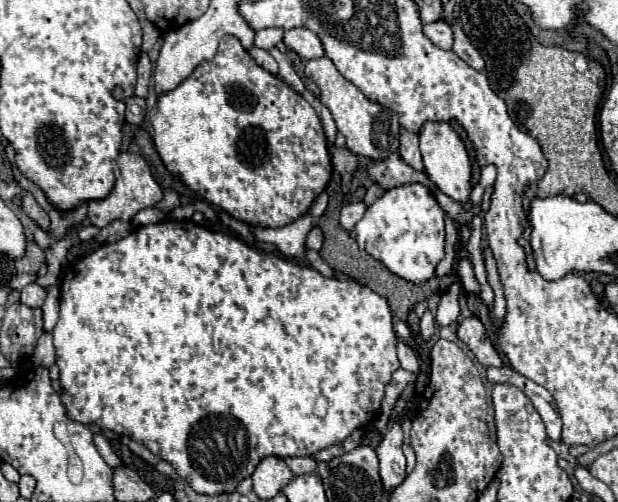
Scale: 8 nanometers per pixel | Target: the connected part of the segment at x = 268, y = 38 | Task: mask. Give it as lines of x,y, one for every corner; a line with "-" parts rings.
263,28
255,36
255,46
263,50
271,50
273,46
279,46
283,40
285,30
283,28

